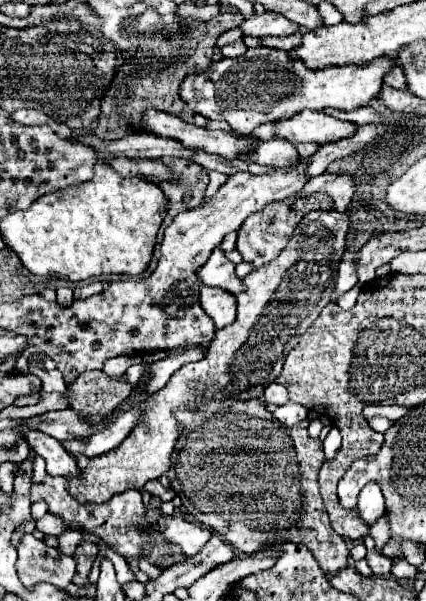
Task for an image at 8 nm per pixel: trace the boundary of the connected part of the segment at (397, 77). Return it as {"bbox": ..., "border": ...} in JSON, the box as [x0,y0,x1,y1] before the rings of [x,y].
{"bbox":[384,66,406,90],"border":[[[394,66],[394,68],[386,74],[384,84],[392,86],[392,88],[396,88],[396,90],[406,90],[406,78],[404,78],[404,74],[402,74],[402,68],[400,68],[400,66]]]}

